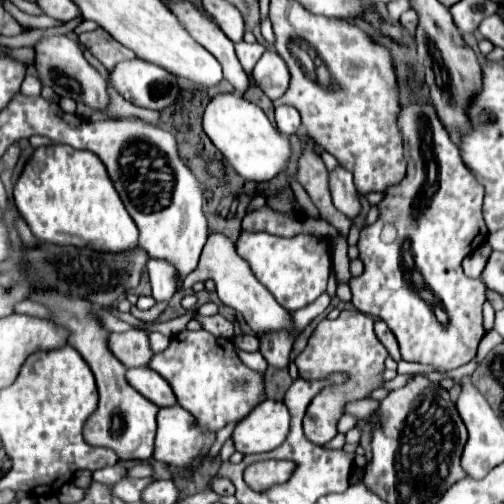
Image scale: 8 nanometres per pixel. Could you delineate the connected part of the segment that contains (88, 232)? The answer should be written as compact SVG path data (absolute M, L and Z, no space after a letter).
M64 144L36 148L14 184L14 204L38 240L92 246L100 252L138 246L138 228L94 152L72 150Z

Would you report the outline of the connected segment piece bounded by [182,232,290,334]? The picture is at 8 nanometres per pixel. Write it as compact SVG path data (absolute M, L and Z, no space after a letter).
M210 232L208 234L208 242L202 250L200 264L188 278L185 278L182 288L186 290L192 288L192 284L196 284L196 282L206 282L206 280L216 282L216 292L218 292L220 302L234 308L236 312L240 312L244 316L244 320L248 322L248 326L256 334L266 332L266 330L284 330L284 328L288 330L290 328L288 310L284 310L276 302L276 298L268 292L268 288L258 282L258 278L250 270L248 262L242 256L238 256L234 242L222 232Z

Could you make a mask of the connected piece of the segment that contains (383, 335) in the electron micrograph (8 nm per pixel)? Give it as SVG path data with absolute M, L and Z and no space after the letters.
M376 320L376 326L374 326L374 330L376 330L376 336L380 338L380 342L386 346L386 350L388 350L388 354L396 360L396 362L400 362L400 350L398 350L398 342L396 342L396 336L392 334L392 330L386 326L386 322L382 322L382 320Z

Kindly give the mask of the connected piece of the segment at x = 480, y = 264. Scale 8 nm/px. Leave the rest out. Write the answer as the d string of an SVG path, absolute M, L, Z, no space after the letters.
M472 252L472 256L468 256L466 260L462 262L462 268L466 276L470 278L479 278L486 266L484 258L480 256L480 252Z

